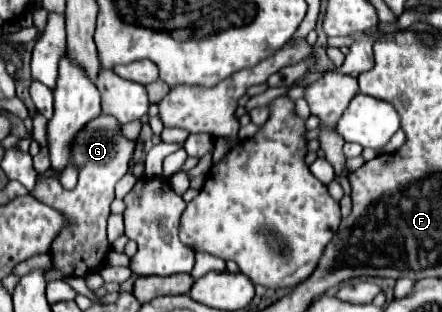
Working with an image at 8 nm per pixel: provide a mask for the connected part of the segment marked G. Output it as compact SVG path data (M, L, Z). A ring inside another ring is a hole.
M100 115L96 121L88 121L82 129L82 135L76 137L76 151L72 153L72 163L78 167L78 183L72 191L66 191L56 177L38 179L36 187L30 191L38 201L60 209L68 219L74 221L74 227L66 227L50 245L48 253L52 259L52 269L44 271L46 283L64 279L64 277L84 277L90 271L98 271L112 251L112 245L106 237L106 219L110 215L110 203L114 199L114 185L128 171L130 159L136 147L136 139L122 135L120 123L114 117Z

